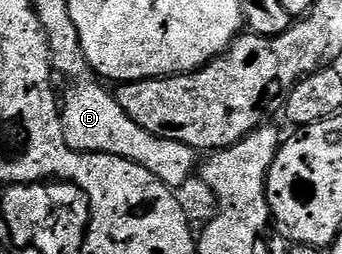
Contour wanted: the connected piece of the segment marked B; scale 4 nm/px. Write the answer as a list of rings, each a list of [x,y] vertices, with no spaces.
[[[93,81],[78,82],[67,92],[66,98],[64,94],[60,113],[68,148],[87,154],[111,154],[132,160],[148,168],[152,176],[171,188],[195,177],[200,162],[199,151],[193,150],[188,144],[180,144],[180,140],[164,140],[164,136],[152,136],[152,132],[144,132],[144,128],[140,128],[140,124],[136,124],[136,120],[132,120],[124,108],[120,108],[117,97],[111,91],[109,94],[101,81]]]

